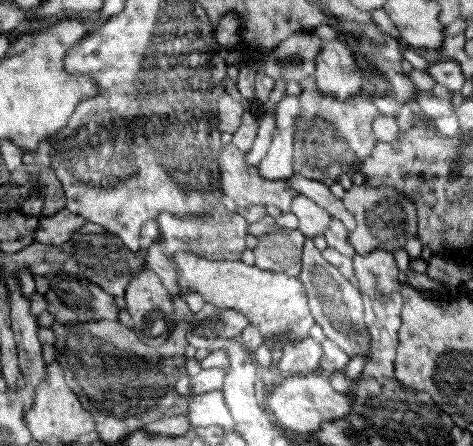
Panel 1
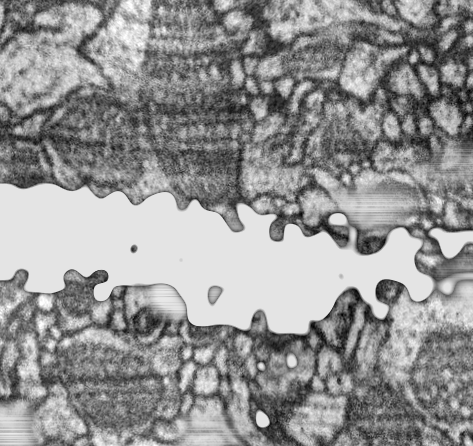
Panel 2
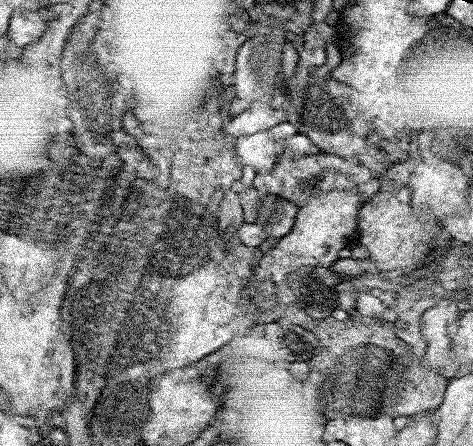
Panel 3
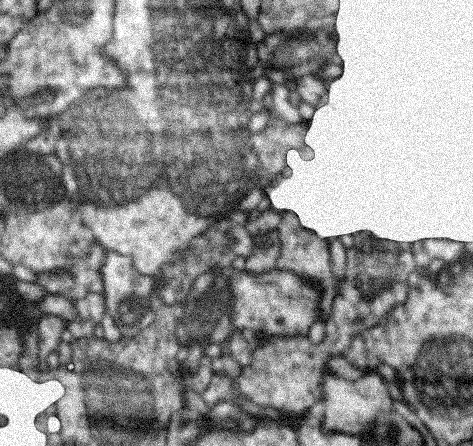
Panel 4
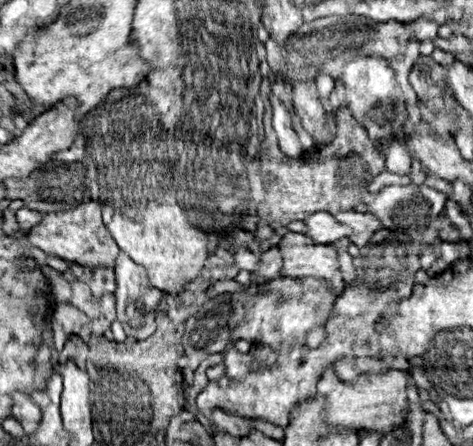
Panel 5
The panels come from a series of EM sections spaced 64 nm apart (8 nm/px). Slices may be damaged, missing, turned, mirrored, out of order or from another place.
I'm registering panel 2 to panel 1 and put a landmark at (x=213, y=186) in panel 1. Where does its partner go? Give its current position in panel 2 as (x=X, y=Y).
(x=220, y=188)

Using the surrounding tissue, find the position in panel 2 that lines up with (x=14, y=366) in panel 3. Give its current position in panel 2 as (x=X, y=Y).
(x=32, y=48)

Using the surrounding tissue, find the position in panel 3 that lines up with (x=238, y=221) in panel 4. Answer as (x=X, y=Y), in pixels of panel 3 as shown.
(x=239, y=228)

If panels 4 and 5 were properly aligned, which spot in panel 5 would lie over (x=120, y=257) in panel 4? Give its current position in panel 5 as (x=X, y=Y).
(x=133, y=263)

